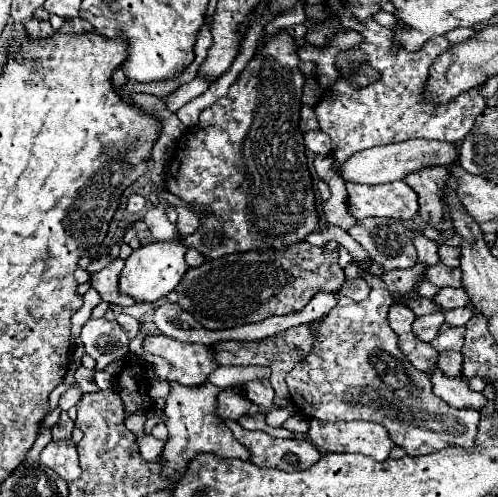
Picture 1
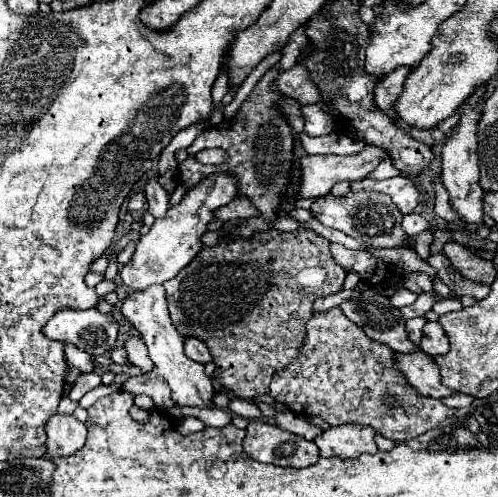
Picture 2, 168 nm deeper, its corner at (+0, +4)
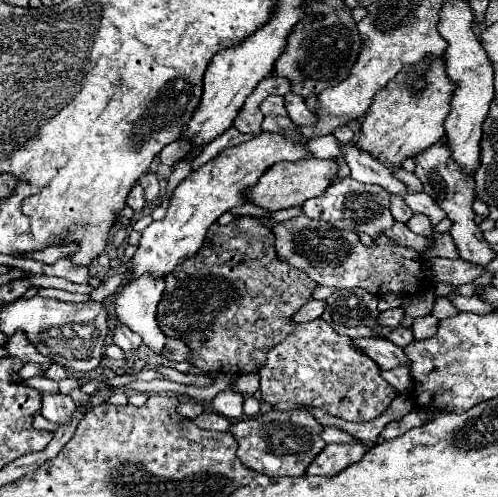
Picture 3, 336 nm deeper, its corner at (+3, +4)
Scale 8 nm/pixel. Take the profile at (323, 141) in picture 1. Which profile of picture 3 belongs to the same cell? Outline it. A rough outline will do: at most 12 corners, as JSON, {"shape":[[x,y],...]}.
{"shape":[[296,93],[284,97],[288,117],[298,127],[314,125],[316,115]]}

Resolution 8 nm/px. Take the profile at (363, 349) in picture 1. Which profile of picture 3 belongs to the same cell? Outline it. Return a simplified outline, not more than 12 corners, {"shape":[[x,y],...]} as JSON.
{"shape":[[324,319],[268,351],[262,399],[372,421],[398,395]]}

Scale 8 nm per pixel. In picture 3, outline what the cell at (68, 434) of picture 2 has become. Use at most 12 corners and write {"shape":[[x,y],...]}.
{"shape":[[42,393],[42,415],[68,423],[76,403],[70,395]]}

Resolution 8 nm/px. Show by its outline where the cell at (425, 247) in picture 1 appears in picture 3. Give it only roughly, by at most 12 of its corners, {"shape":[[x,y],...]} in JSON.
{"shape":[[392,195],[390,211],[394,219],[406,223],[412,209],[406,207],[400,195]]}

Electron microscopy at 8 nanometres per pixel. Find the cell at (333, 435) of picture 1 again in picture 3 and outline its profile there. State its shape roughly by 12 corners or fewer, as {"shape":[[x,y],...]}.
{"shape":[[332,443],[312,461],[306,475],[334,477],[360,461],[360,443]]}

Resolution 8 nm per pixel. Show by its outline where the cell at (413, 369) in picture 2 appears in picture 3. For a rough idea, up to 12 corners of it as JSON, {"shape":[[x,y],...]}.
{"shape":[[354,339],[358,351],[380,369],[410,365],[402,347],[388,339]]}

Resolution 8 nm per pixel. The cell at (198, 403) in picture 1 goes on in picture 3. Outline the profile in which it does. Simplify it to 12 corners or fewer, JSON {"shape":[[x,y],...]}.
{"shape":[[132,279],[116,297],[118,319],[156,355],[166,343],[156,307],[164,279]]}

